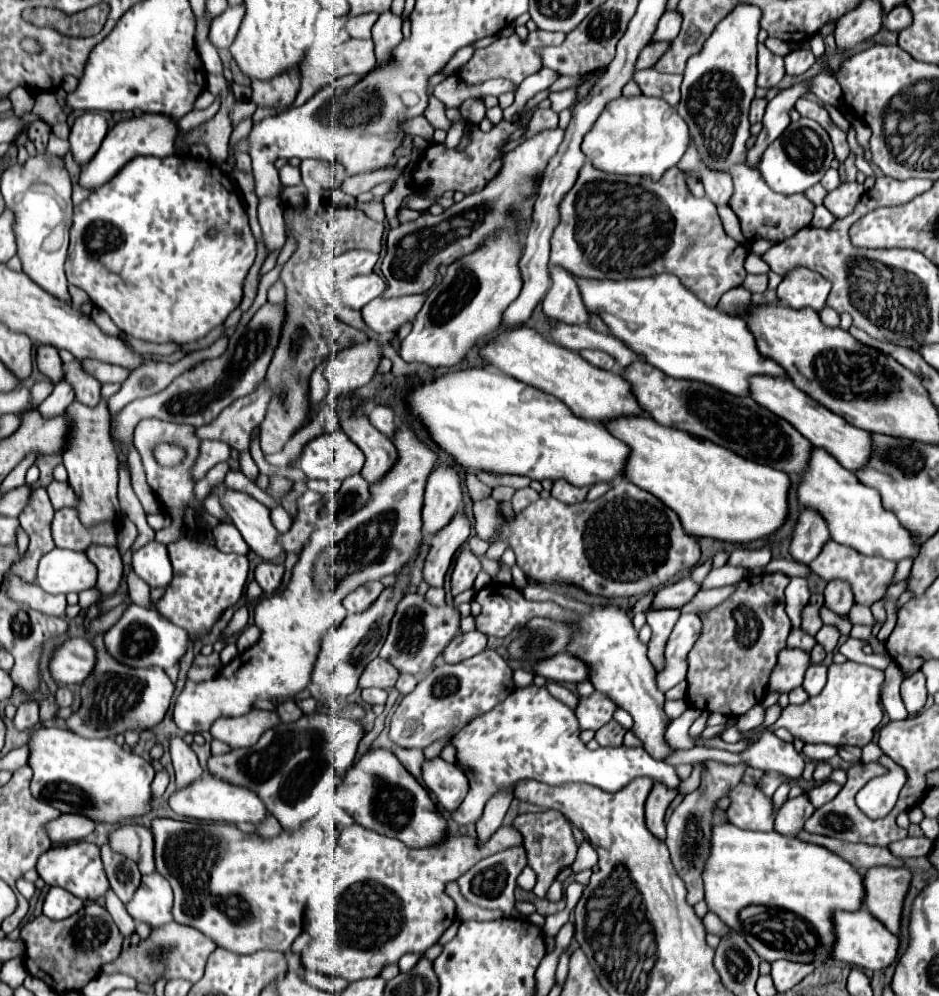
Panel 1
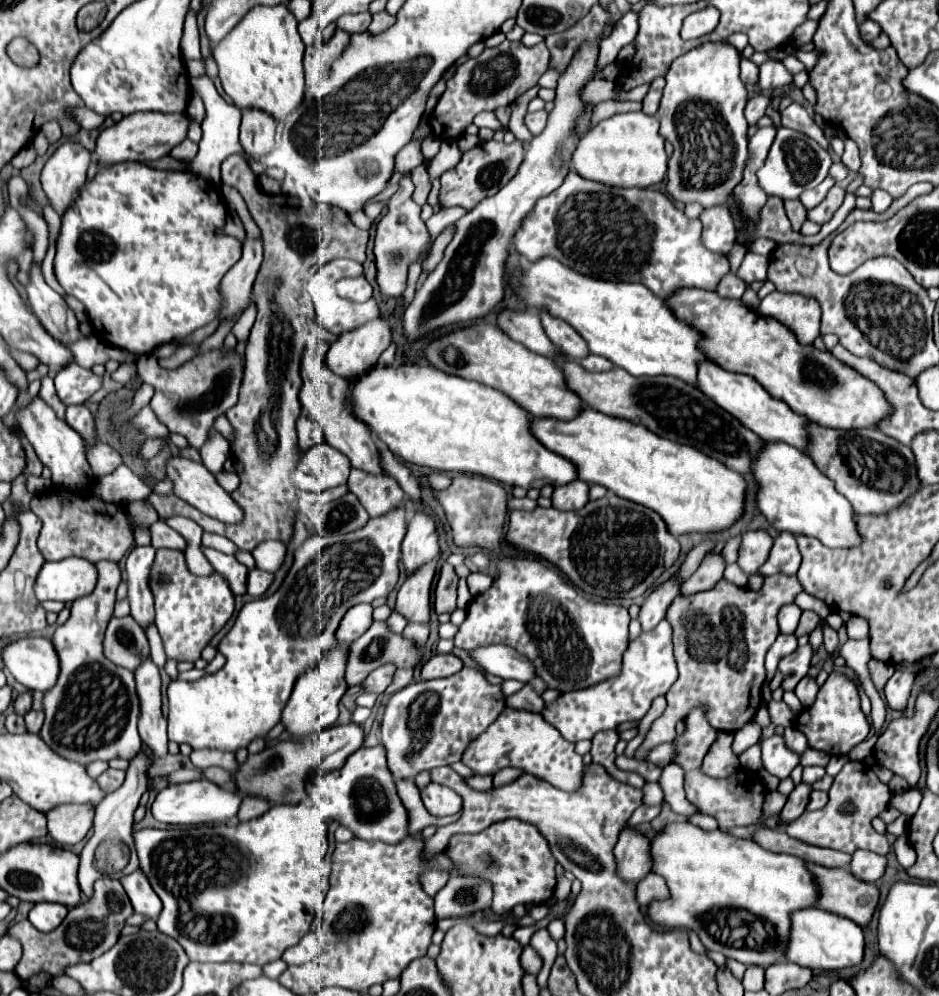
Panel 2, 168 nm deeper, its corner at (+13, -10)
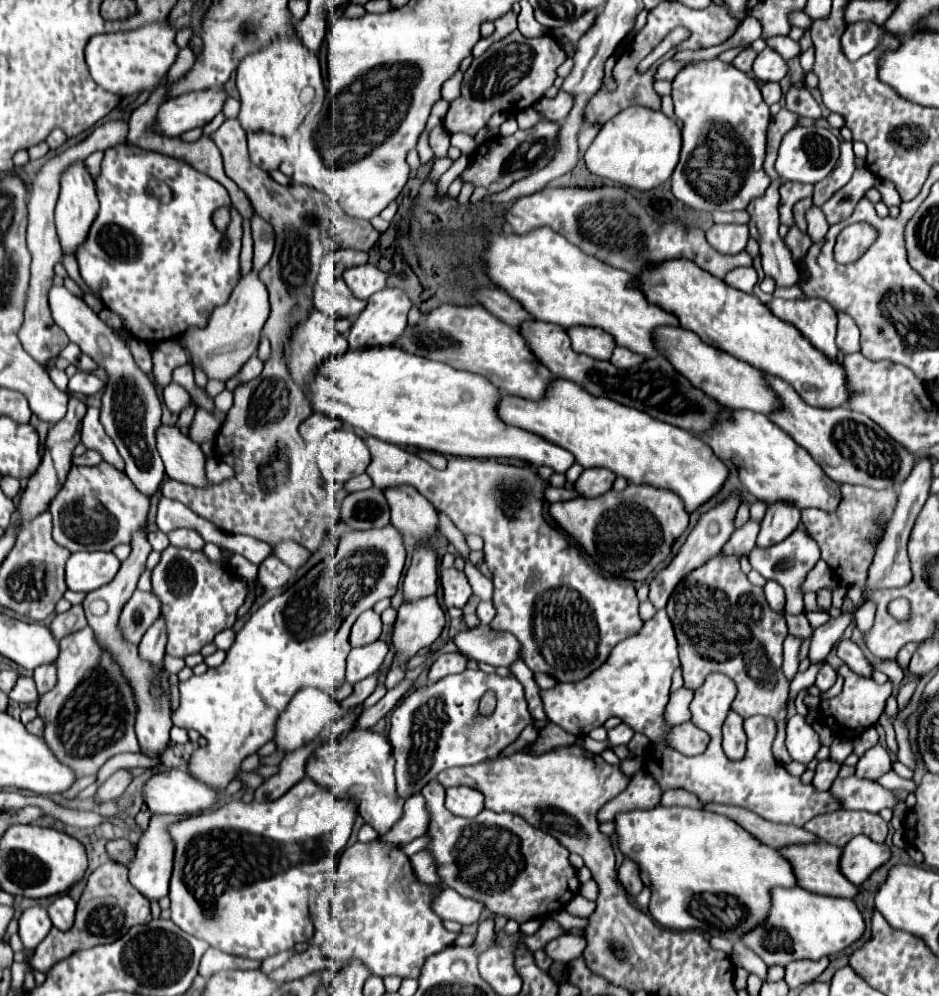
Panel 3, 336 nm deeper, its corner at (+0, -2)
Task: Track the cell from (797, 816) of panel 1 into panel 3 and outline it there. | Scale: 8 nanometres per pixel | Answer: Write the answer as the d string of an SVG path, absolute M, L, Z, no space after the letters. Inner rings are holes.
M831 759L821 761L821 763L817 765L813 785L815 785L819 791L827 791L827 787L833 785L833 781L835 781L839 769L841 769L841 763L833 763Z

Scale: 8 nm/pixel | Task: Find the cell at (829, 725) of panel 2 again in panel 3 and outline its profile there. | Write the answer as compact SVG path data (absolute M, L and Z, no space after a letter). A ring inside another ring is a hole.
M841 665L837 669L837 673L843 677L843 691L829 701L821 701L821 717L835 735L853 739L853 737L859 737L865 729L869 729L879 719L879 715L885 709L885 701L891 695L893 685L890 680L882 685L877 685L873 679L855 675L847 665Z

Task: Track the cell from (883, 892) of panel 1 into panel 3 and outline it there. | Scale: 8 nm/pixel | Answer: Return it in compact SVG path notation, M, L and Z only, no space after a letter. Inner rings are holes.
M803 843L797 847L781 847L779 851L781 855L785 855L785 859L789 859L793 873L797 875L797 885L811 891L811 893L819 893L819 895L831 895L831 897L847 897L851 899L853 895L857 895L857 887L853 883L849 883L845 879L845 875L839 871L839 857L841 857L841 849L831 845L831 843Z

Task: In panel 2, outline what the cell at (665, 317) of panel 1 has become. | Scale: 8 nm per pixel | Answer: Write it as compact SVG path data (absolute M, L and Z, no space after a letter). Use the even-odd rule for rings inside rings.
M544 257L530 265L528 271L518 271L510 285L516 287L520 299L530 307L548 309L554 317L562 317L566 323L570 323L588 343L590 353L602 355L608 361L612 361L616 367L626 369L630 375L636 377L658 377L658 375L674 375L678 379L684 379L686 383L692 383L696 387L696 375L698 365L704 361L710 361L706 353L700 349L700 341L704 339L696 327L690 323L678 319L674 311L648 287L642 283L614 283L614 281L602 281L588 275L580 275L568 267L564 267L560 261L552 257Z

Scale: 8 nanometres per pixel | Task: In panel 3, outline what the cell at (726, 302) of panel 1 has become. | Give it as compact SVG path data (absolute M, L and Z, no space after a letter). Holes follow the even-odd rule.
M737 267L737 269L727 273L725 283L735 287L735 289L739 289L739 291L753 293L753 287L757 283L757 273L755 273L753 267Z

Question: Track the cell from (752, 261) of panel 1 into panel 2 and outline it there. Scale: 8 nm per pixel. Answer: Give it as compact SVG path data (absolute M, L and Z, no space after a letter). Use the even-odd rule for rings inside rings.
M746 253L736 275L740 275L740 279L746 285L750 285L752 281L766 281L766 267L768 267L768 257Z

